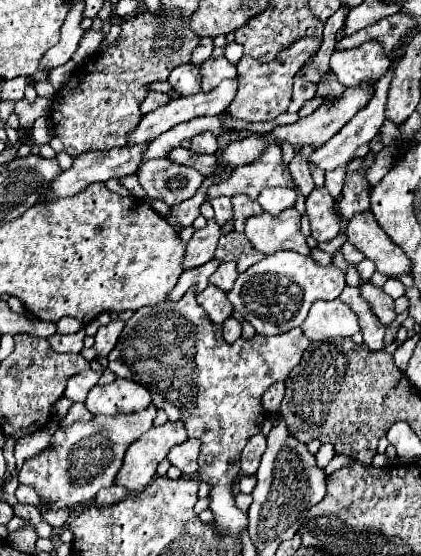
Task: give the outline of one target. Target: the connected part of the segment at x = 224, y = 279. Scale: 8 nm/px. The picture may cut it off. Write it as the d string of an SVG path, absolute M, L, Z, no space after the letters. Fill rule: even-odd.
M221 263L219 265L219 269L213 273L213 277L211 277L211 283L213 285L217 285L219 289L223 289L223 291L229 291L231 289L231 285L235 283L235 277L237 277L239 273L237 273L237 267L235 267L235 263Z

